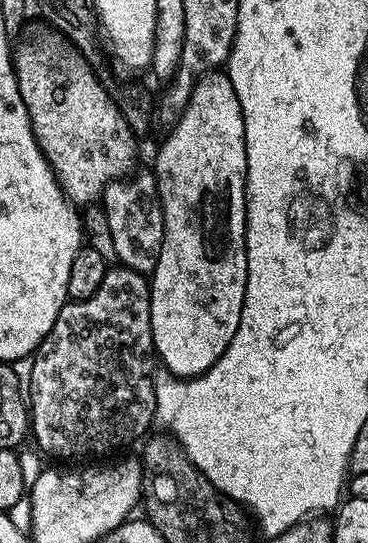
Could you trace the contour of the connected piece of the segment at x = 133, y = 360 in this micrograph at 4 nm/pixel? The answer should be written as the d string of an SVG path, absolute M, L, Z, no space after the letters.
M110 266L107 267L106 273L104 274L104 282L100 282L100 290L96 290L96 294L92 294L87 298L87 300L80 300L77 302L68 302L60 310L60 314L56 318L56 322L52 326L52 330L47 334L46 339L42 341L42 344L38 348L37 352L34 353L32 357L32 363L34 365L30 368L30 388L28 384L28 400L29 408L28 415L30 418L30 428L32 429L32 440L39 444L46 452L51 452L54 456L59 456L62 460L70 460L66 462L82 462L85 456L98 456L94 458L102 458L105 452L114 452L117 448L122 448L125 444L130 444L133 440L141 441L143 437L151 431L150 423L153 425L155 423L156 417L154 411L156 410L156 394L154 393L154 377L156 375L156 353L154 351L154 343L152 342L152 326L150 325L150 285L148 283L147 277L141 272L134 272L130 268L124 268L121 266Z

